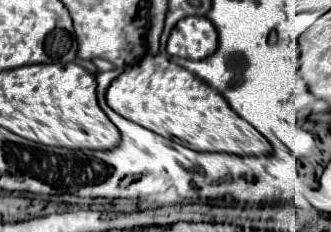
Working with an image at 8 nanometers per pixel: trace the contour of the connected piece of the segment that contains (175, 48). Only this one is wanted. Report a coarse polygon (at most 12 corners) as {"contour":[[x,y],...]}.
{"contour":[[187,16],[171,30],[167,52],[203,60],[217,50],[205,16]]}

